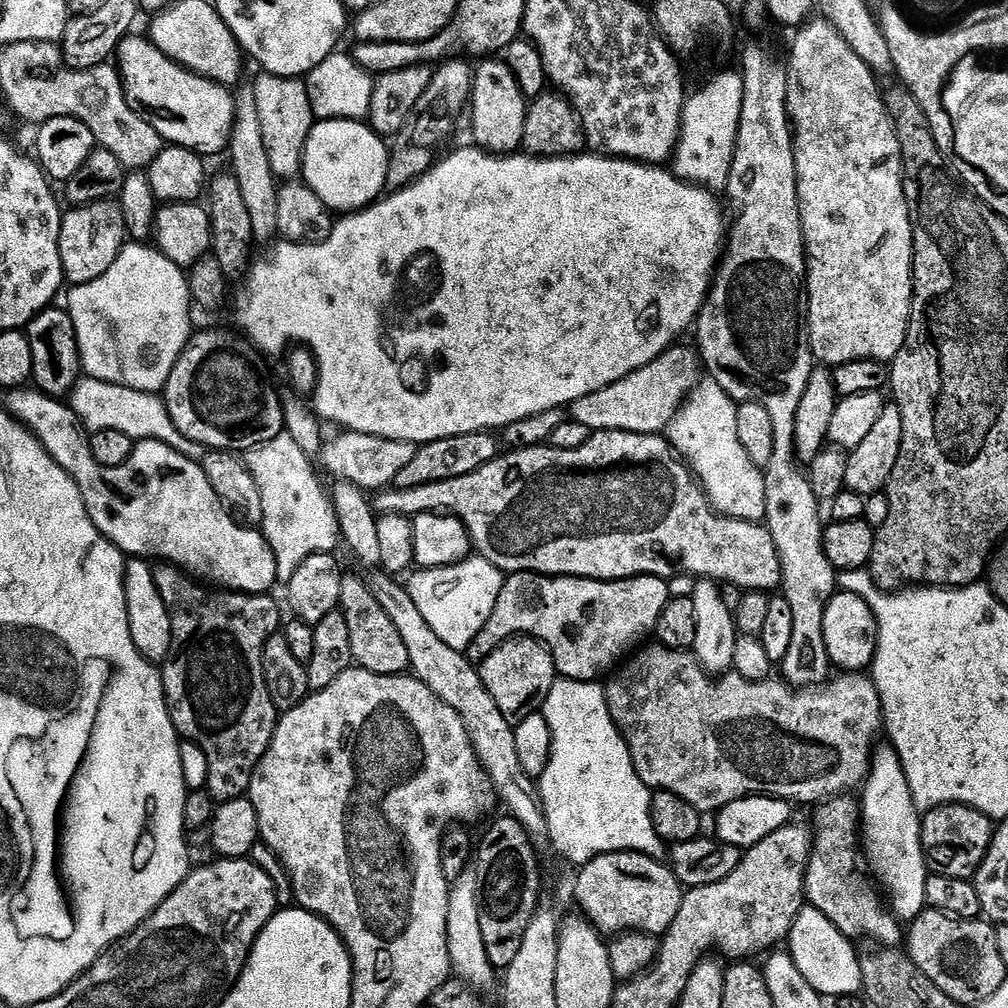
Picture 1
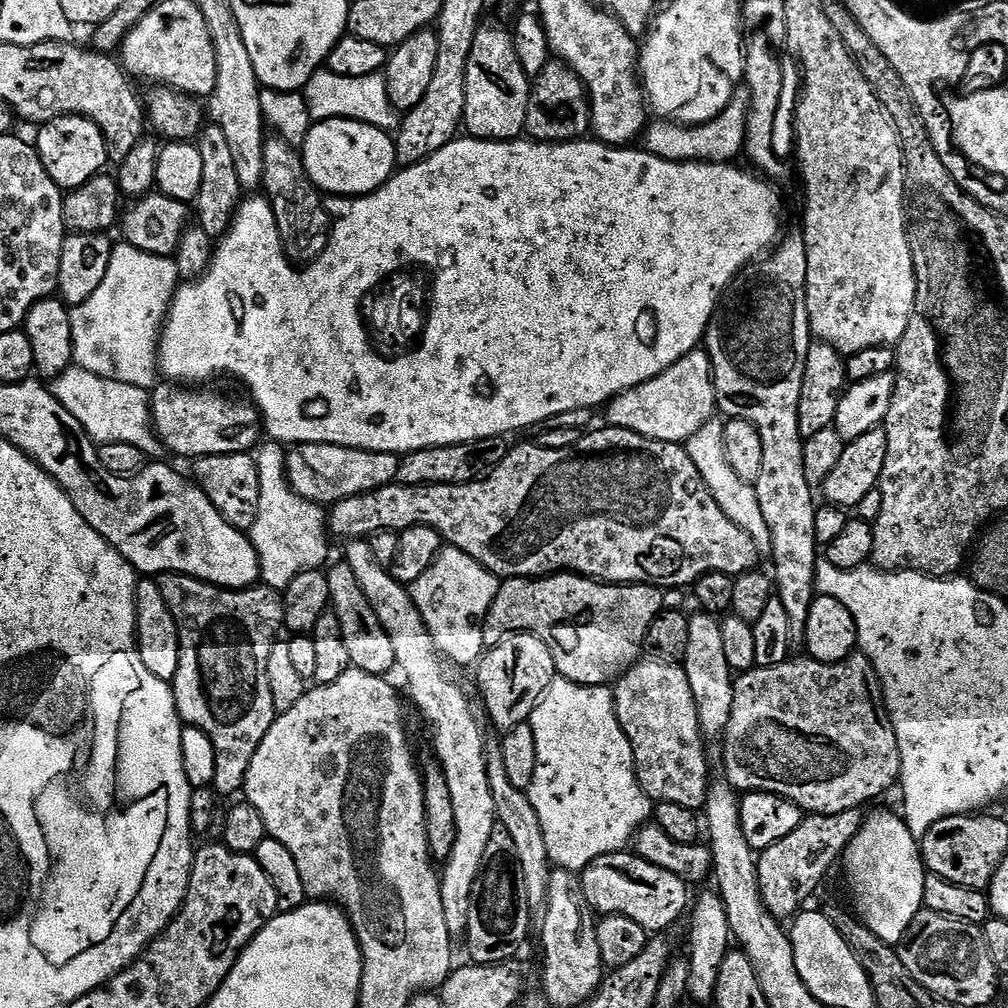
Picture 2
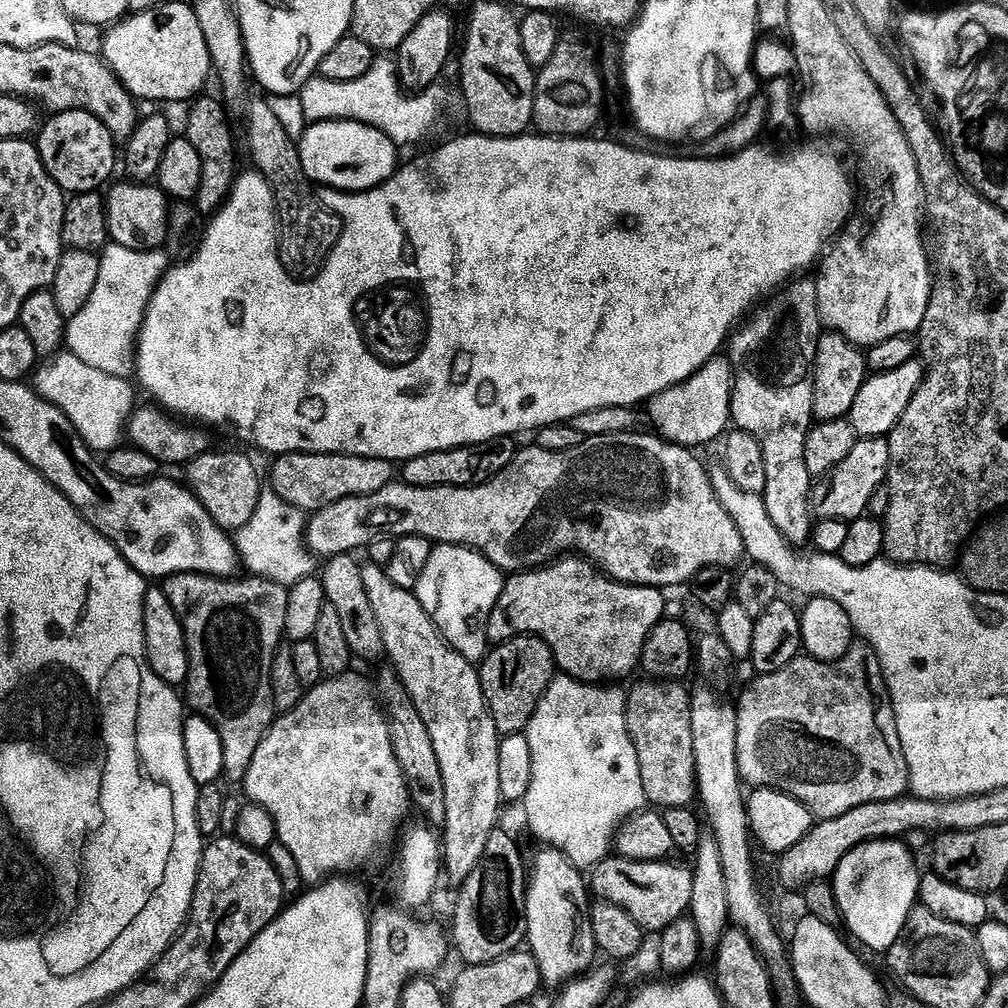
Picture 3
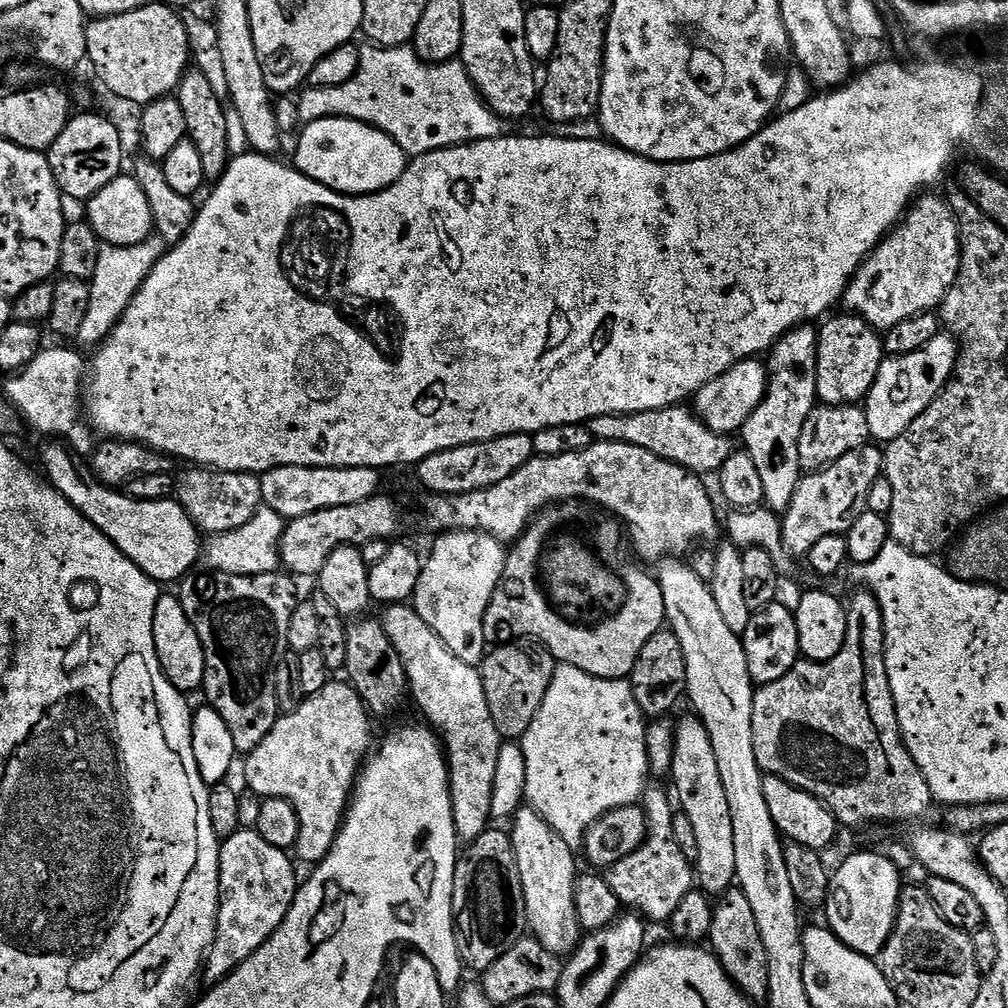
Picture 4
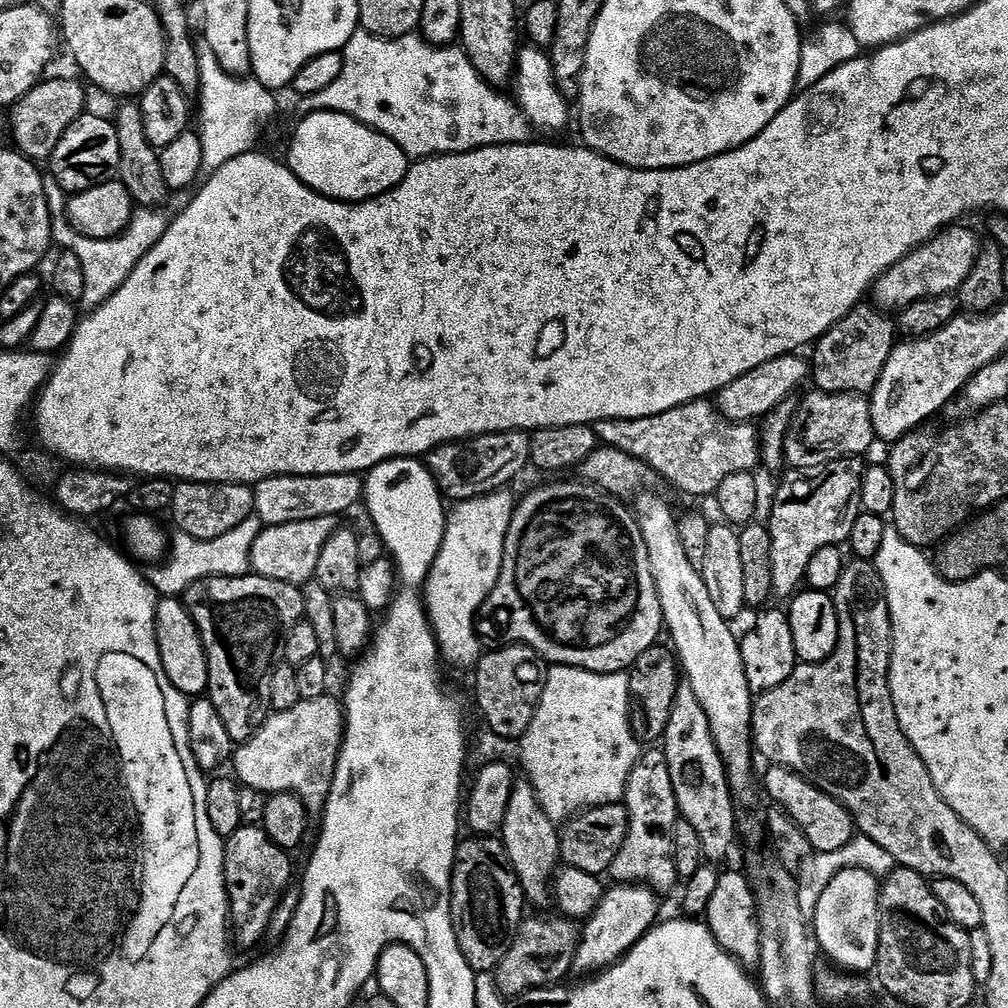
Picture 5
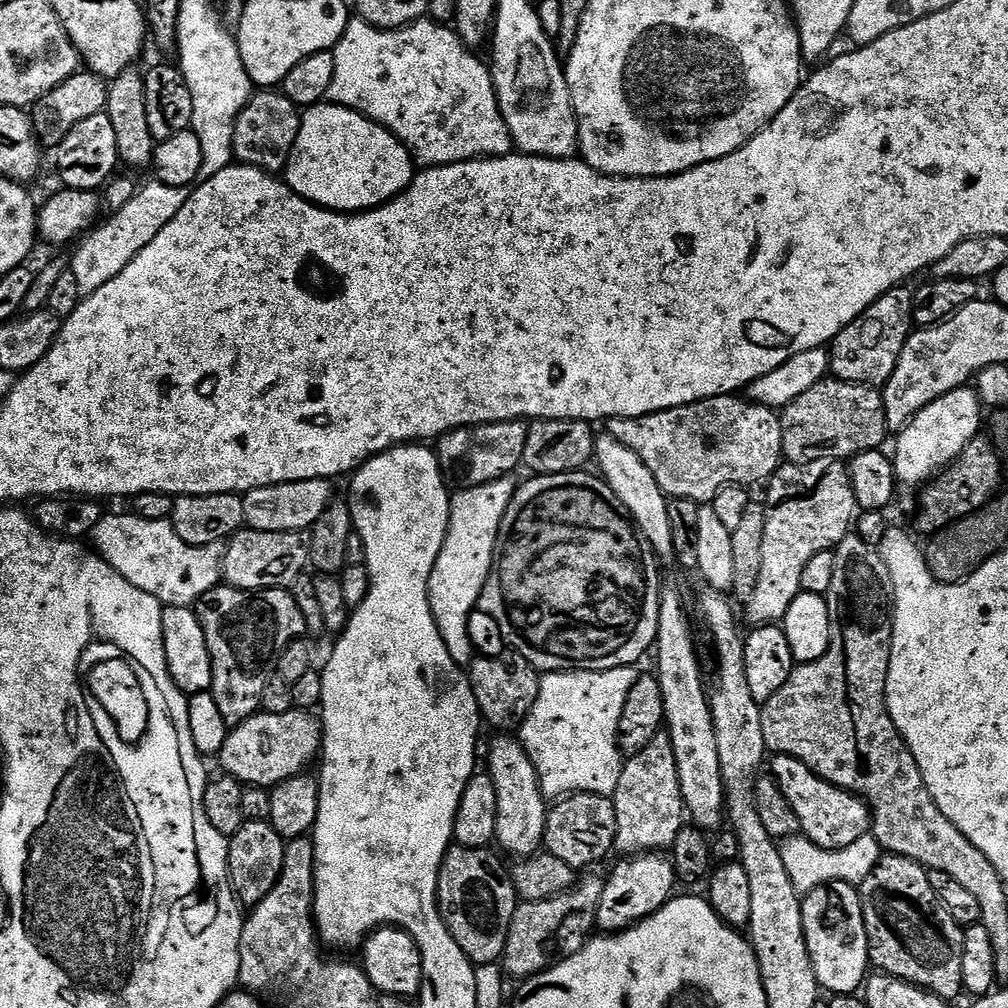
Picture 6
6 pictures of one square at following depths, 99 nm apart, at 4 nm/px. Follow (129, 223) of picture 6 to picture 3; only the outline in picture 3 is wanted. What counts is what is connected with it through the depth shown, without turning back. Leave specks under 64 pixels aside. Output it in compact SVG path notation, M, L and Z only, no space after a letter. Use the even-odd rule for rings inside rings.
M109 243L100 256L98 286L94 286L92 303L66 324L66 348L86 366L102 370L102 374L124 376L133 367L134 349L148 309L148 300L170 267L167 251L155 248L149 252L130 250L121 244Z

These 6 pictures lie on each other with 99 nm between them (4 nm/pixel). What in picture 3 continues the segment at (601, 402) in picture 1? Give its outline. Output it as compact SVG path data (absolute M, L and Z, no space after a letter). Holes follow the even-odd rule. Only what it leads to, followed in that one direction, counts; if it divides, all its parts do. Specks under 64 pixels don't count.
M703 371L695 372L684 383L675 384L673 388L667 388L662 394L652 397L652 418L660 427L658 432L663 439L696 450L699 449L699 444L708 444L716 439L719 441L729 431L733 377L720 376L716 384L708 388L708 380L704 375Z

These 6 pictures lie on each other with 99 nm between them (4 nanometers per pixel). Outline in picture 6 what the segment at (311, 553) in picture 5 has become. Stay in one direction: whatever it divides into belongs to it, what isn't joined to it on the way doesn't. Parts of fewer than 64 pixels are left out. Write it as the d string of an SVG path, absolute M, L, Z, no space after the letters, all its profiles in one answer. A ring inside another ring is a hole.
M245 527L227 541L223 579L233 588L257 594L263 593L265 588L291 589L295 581L305 575L311 559L310 535L307 531L263 532Z

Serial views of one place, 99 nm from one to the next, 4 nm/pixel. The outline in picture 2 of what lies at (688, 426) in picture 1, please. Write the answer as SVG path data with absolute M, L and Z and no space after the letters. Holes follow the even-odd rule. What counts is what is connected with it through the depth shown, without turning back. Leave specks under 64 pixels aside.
M716 418L709 420L707 424L700 427L698 434L694 434L687 440L686 447L690 458L694 462L694 466L698 466L698 474L702 474L702 478L706 482L710 494L714 494L718 506L722 506L726 518L730 518L730 522L734 522L739 528L746 530L746 534L750 534L757 553L771 553L772 535L766 526L766 518L762 518L762 506L758 506L758 494L753 485L747 484L745 480L738 478L738 474L734 474L734 470L730 466L730 458L726 458L724 424L718 421L719 419Z

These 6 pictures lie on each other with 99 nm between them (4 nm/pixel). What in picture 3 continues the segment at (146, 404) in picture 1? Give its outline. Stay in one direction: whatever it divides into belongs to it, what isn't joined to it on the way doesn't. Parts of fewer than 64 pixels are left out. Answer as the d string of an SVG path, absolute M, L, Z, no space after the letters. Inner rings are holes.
M57 354L47 362L41 363L34 373L34 391L41 400L53 404L78 430L80 437L88 443L88 447L96 454L108 454L117 447L126 432L126 425L134 411L132 404L132 390L125 383L124 376L102 374L102 370L94 370L94 366L86 366L82 358L71 354Z

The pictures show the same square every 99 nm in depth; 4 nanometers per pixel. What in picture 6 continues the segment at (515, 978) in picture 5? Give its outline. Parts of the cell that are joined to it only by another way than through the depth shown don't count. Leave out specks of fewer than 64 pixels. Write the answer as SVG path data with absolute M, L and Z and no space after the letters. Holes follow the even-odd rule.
M588 876L585 880L584 877L577 879L572 887L557 896L517 903L504 947L503 971L509 977L527 978L546 971L563 956L573 956L593 935L603 889L604 880L601 877Z

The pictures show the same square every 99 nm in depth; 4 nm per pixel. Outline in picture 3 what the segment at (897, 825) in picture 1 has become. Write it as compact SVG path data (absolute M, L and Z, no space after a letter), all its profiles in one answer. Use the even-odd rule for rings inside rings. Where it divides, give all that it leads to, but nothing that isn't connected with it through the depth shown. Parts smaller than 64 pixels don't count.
M899 839L872 840L842 858L830 883L843 927L848 927L862 943L880 954L898 942L920 894L921 869L916 869L908 848Z

